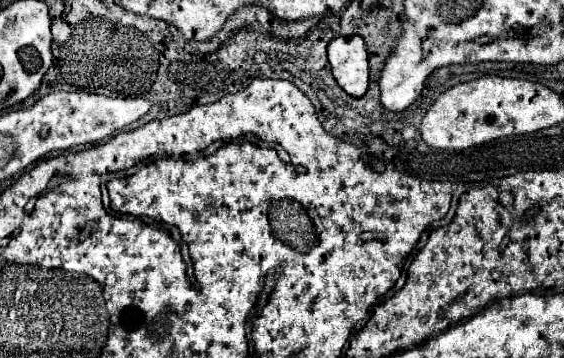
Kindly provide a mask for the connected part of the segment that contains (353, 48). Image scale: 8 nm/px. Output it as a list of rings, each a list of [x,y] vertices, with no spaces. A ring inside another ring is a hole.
[[[337,37],[327,47],[333,77],[351,97],[363,97],[369,85],[369,51],[363,37]]]

